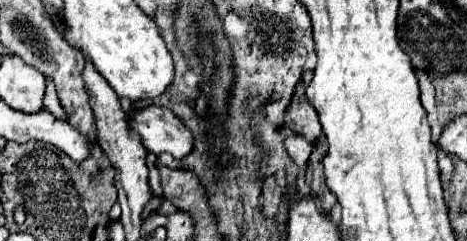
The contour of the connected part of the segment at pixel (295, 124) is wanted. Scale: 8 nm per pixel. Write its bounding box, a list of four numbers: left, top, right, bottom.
[286,72,322,144]

